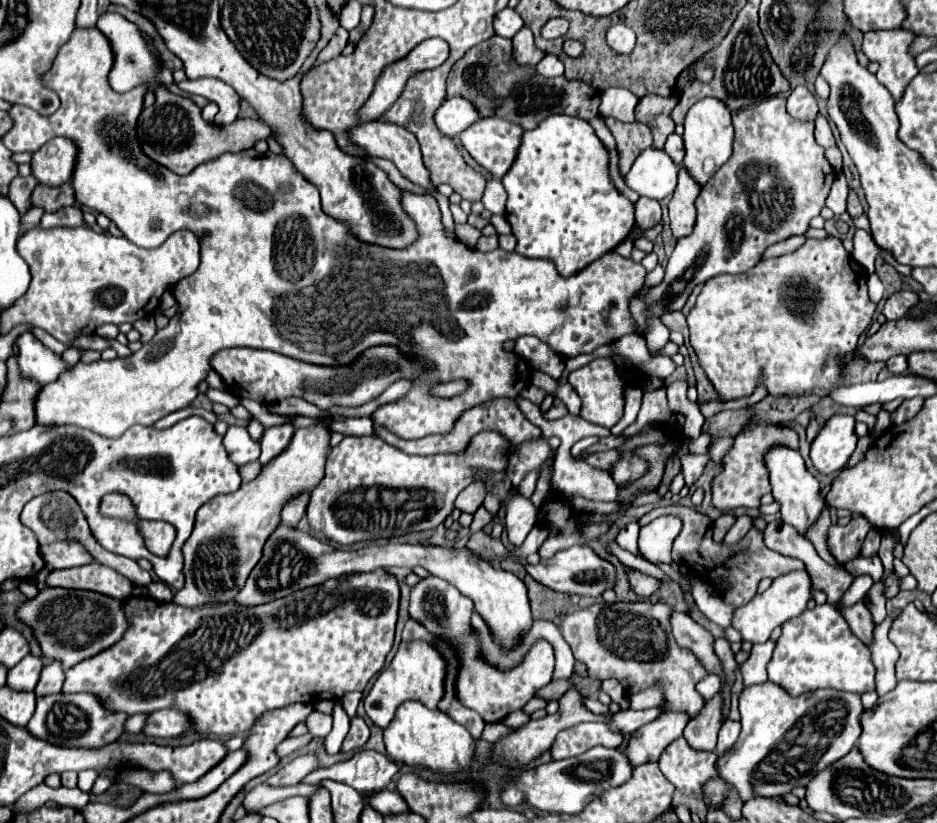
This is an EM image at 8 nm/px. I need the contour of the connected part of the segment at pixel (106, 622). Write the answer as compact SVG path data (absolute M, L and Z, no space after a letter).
M46 587L38 591L34 599L24 601L16 609L16 617L32 627L34 637L40 643L42 657L60 661L64 669L70 669L76 663L106 651L118 643L128 629L124 601L96 591L74 591L62 587Z

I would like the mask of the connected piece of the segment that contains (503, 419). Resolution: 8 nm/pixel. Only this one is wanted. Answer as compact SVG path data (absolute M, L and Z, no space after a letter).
M496 399L496 401L486 401L486 403L476 405L470 411L466 411L464 417L460 417L460 421L456 423L456 429L452 429L452 433L448 433L448 435L428 435L424 439L406 441L402 437L396 437L394 433L388 433L386 429L380 429L380 439L384 439L388 445L394 445L396 449L400 449L400 451L404 451L408 455L434 455L434 453L456 455L456 453L464 453L470 447L472 437L476 433L480 433L480 431L496 431L496 433L500 433L512 445L510 453L518 445L522 445L524 441L540 439L542 437L542 431L524 417L524 413L518 409L516 401L512 401L512 399Z

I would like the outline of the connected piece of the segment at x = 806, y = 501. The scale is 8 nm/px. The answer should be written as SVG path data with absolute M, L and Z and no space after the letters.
M776 445L764 453L764 465L768 467L770 473L770 485L772 485L772 495L776 501L782 503L780 515L782 521L790 523L796 527L802 535L804 531L818 519L824 507L824 499L818 495L818 481L816 477L806 469L802 455L796 449L790 449L786 445Z

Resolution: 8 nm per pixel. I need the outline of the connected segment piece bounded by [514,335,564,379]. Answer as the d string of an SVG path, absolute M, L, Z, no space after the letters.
M530 335L518 337L514 341L514 351L526 361L530 361L536 371L548 373L554 379L558 379L564 371L564 359L558 353L552 353L548 345L540 343L536 337L530 337Z

